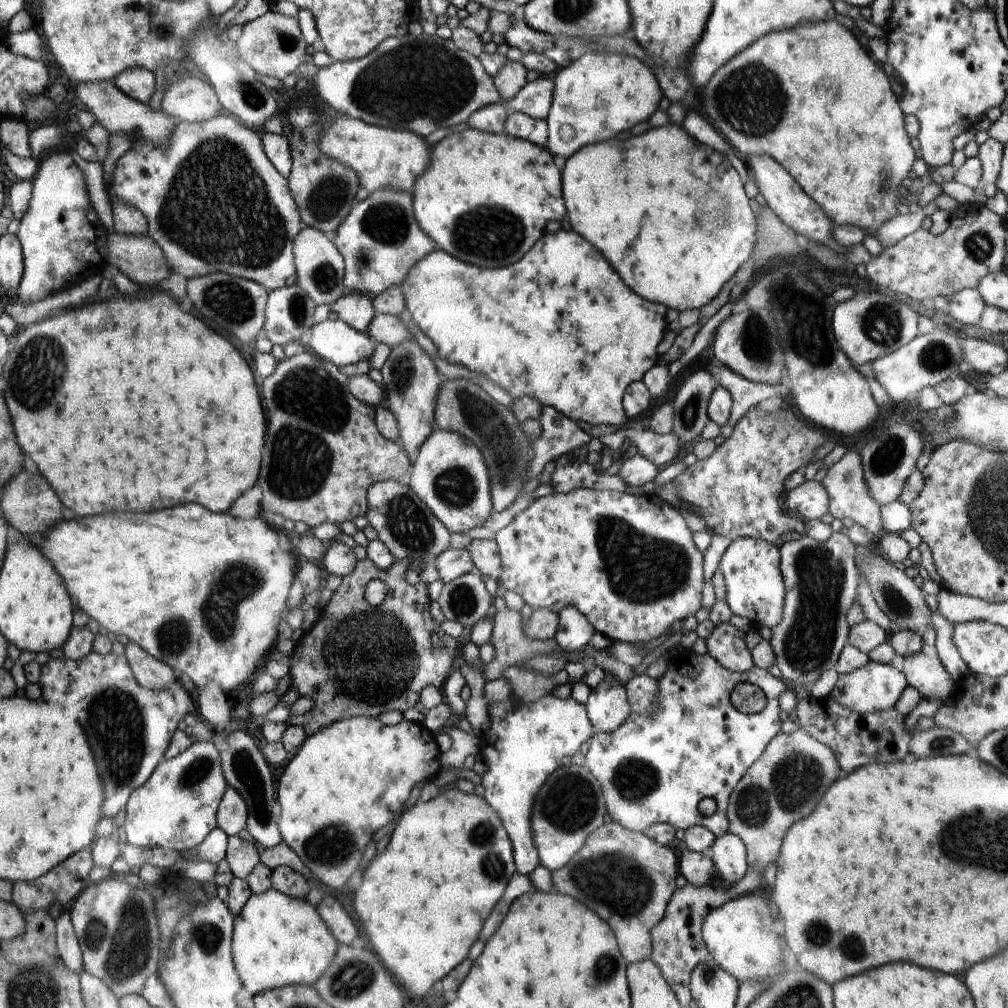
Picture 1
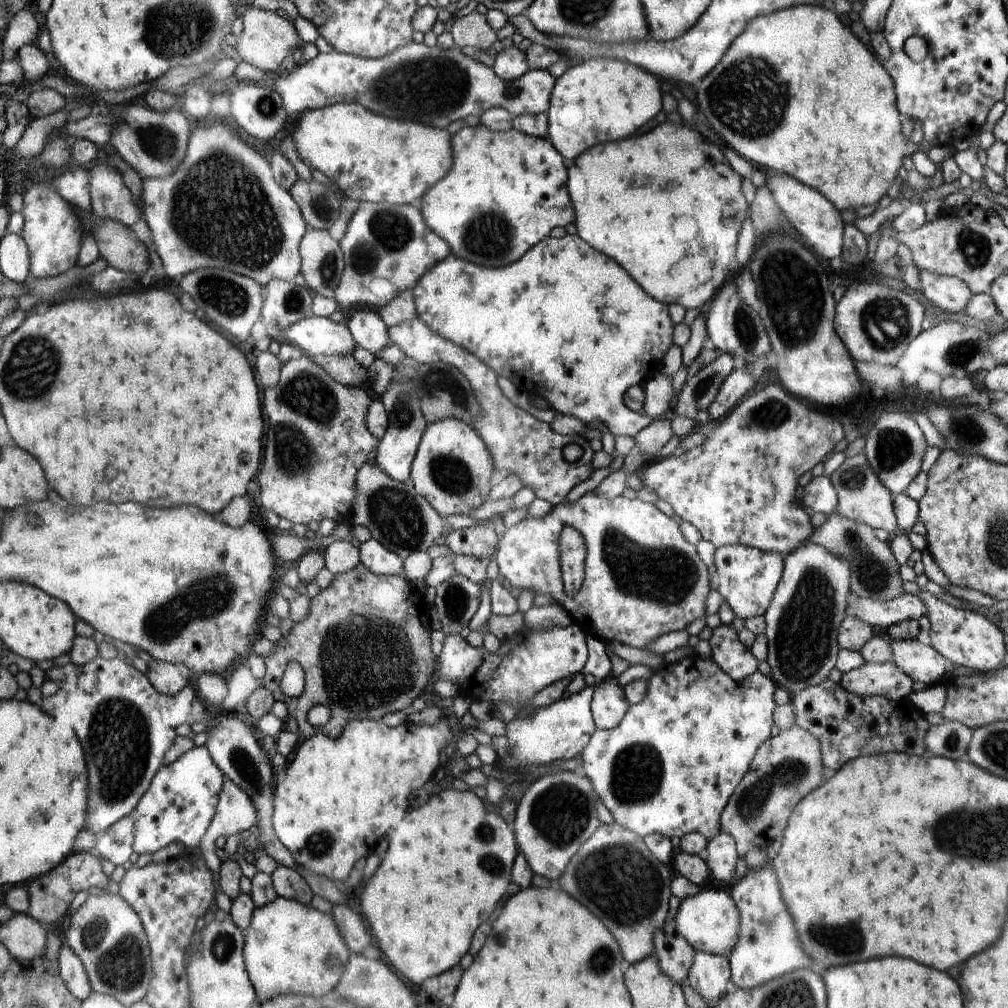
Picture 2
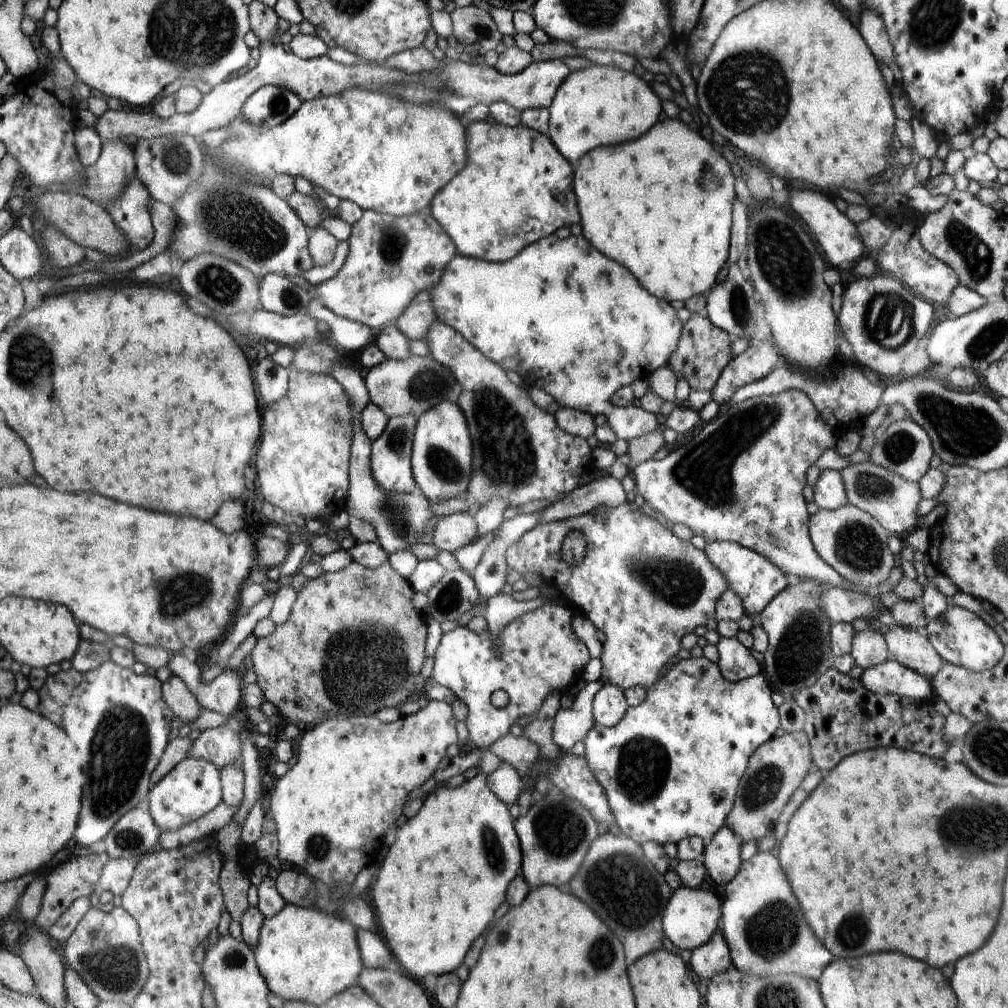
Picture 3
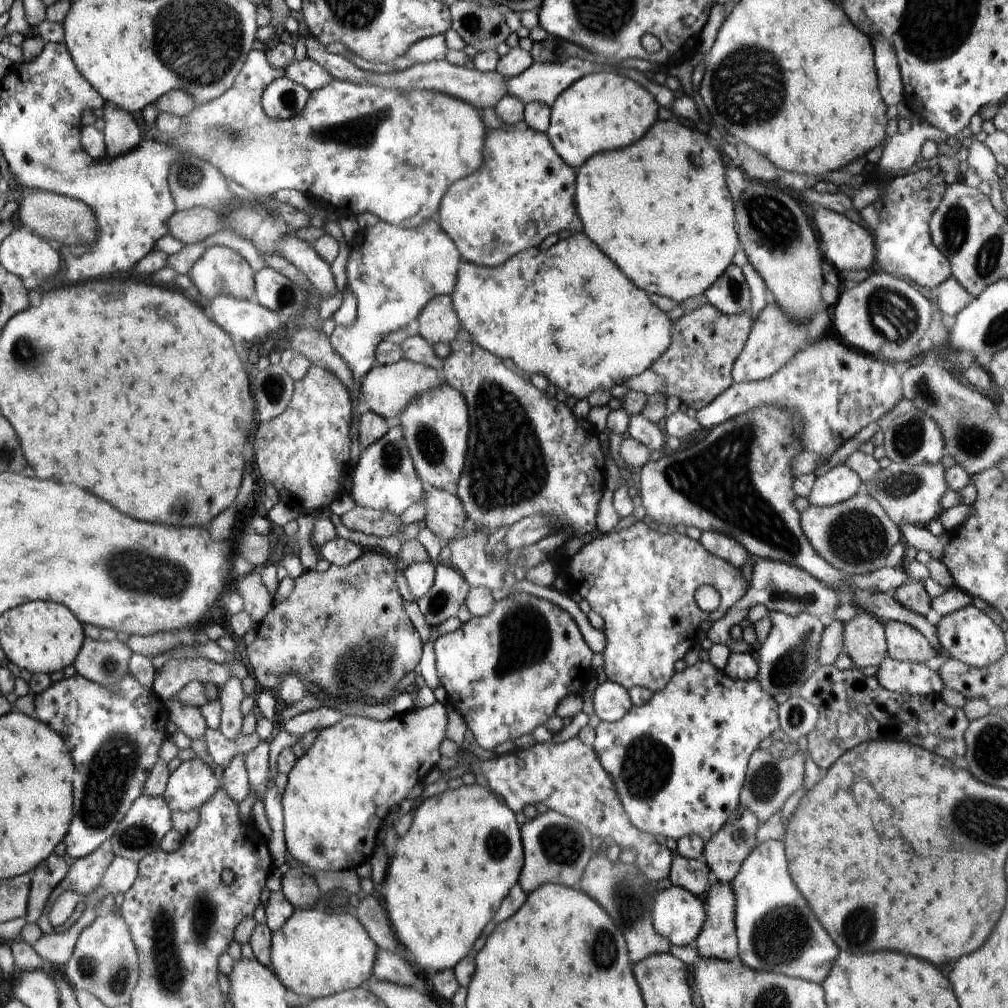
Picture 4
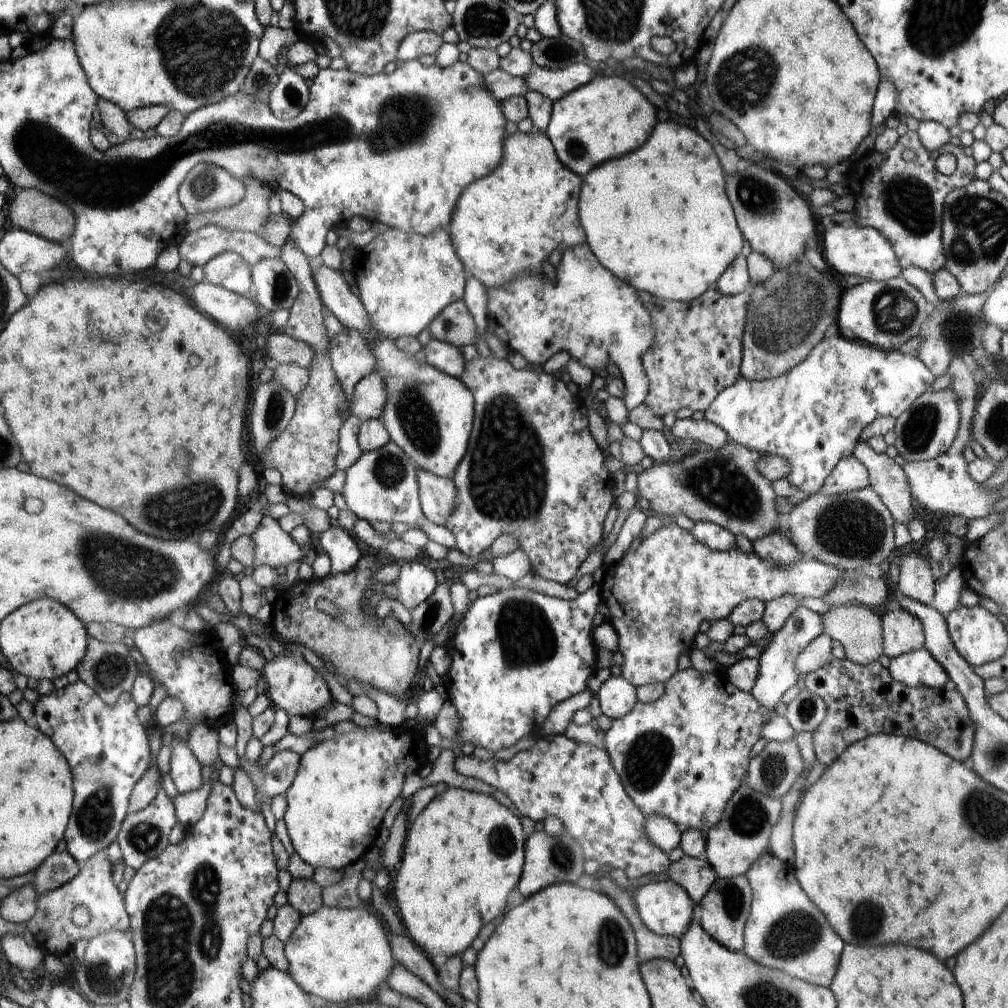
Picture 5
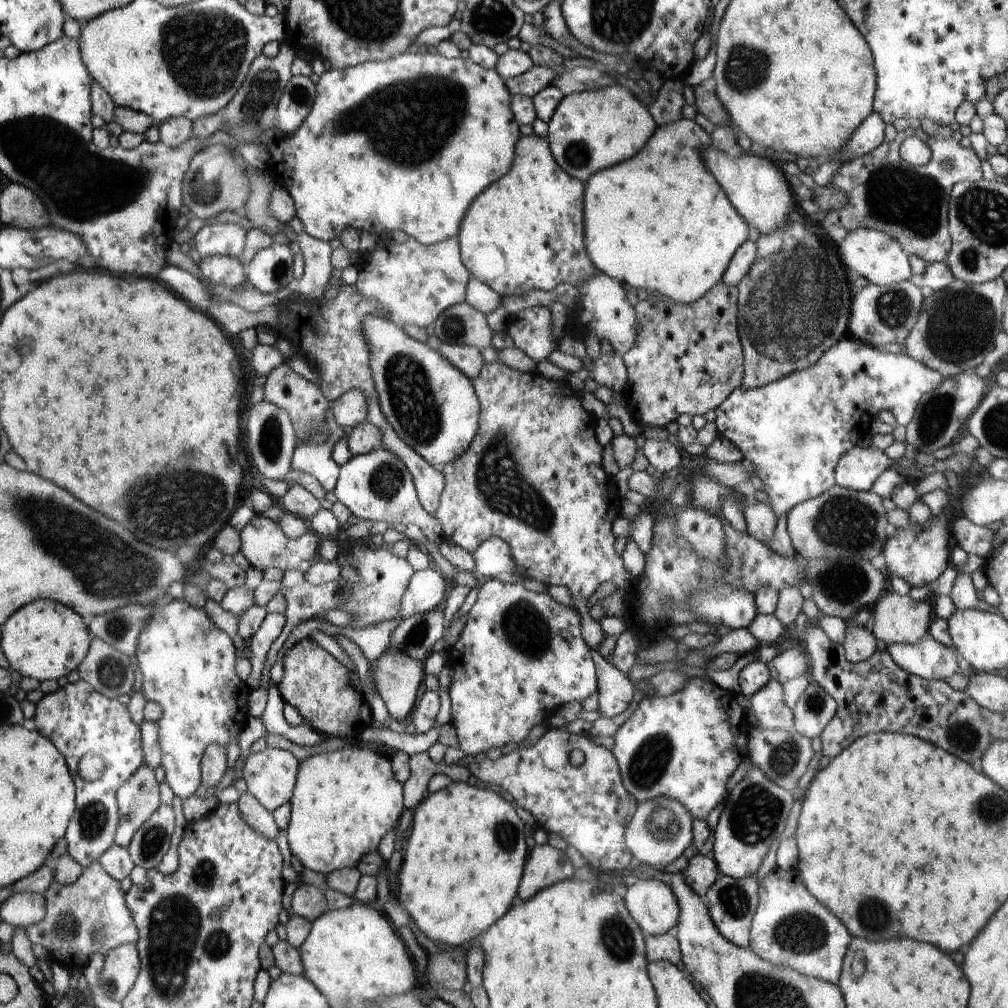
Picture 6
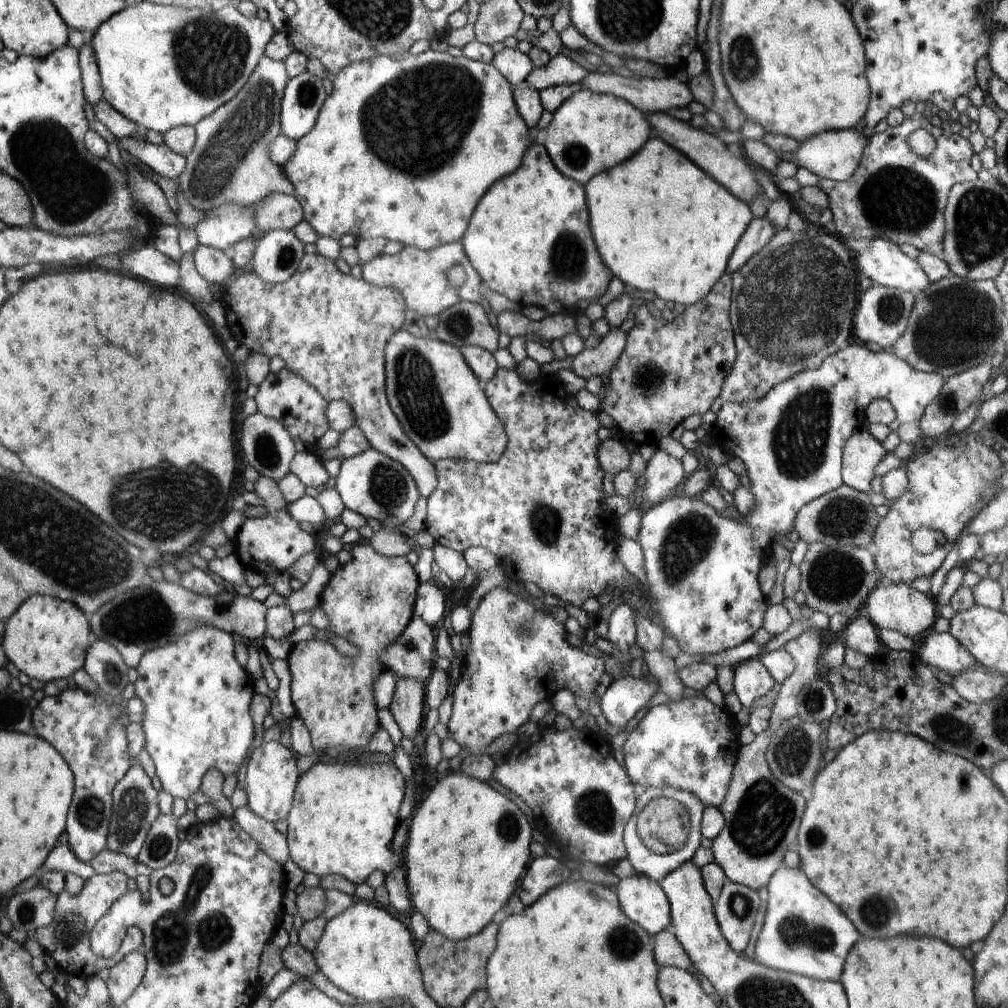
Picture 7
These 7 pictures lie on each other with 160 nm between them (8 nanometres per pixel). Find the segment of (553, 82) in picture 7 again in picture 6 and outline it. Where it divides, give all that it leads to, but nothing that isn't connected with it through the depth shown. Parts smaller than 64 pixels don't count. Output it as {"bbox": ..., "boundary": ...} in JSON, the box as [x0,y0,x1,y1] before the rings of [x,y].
{"bbox":[503,65,558,97],"boundary":[[[533,65],[524,74],[511,79],[503,79],[503,81],[511,95],[533,97],[544,87],[550,85],[550,81],[555,77],[556,71],[558,70]]]}

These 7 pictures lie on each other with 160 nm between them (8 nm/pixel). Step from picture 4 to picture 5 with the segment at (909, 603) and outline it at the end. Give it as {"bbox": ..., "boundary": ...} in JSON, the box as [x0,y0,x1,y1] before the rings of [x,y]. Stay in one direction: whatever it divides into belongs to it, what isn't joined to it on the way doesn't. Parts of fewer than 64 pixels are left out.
{"bbox":[895,552,936,607],"boundary":[[[911,552],[908,556],[903,556],[903,554],[898,555],[902,555],[902,558],[898,561],[900,575],[895,590],[900,591],[906,598],[932,607],[936,578],[933,571],[928,568],[929,562],[926,562],[922,556],[918,556],[918,554],[915,554],[914,552]]]}

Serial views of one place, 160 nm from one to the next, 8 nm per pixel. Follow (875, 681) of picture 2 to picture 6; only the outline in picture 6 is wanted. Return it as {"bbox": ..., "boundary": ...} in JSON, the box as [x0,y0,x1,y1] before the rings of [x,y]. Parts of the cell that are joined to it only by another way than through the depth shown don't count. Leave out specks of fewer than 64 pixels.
{"bbox":[886,636,964,681],"boundary":[[[924,636],[913,645],[887,646],[886,652],[904,672],[926,680],[943,681],[964,670],[958,662],[958,654],[931,636]]]}

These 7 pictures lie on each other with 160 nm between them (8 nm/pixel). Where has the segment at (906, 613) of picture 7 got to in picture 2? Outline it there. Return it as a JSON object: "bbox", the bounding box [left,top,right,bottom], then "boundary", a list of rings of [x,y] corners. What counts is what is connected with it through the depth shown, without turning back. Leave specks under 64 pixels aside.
{"bbox":[888,639,948,686],"boundary":[[[917,639],[888,640],[893,652],[892,661],[914,682],[921,682],[926,686],[945,682],[948,659],[932,645],[924,645]]]}

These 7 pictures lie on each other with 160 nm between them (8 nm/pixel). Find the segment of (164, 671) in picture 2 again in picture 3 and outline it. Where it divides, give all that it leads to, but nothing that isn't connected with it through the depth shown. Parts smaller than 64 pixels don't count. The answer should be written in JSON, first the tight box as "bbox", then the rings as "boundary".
{"bbox":[161,675,202,724],"boundary":[[[172,675],[161,683],[161,691],[167,707],[185,724],[194,721],[202,713],[202,706],[180,677]]]}

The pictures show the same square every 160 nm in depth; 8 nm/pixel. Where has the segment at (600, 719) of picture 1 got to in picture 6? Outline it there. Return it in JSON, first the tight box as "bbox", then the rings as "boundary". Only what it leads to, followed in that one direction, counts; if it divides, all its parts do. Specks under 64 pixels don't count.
{"bbox":[590,649,636,717],"boundary":[[[590,649],[590,654],[597,674],[596,693],[599,698],[599,710],[607,717],[618,716],[630,706],[636,686],[627,675],[608,663],[598,651]]]}

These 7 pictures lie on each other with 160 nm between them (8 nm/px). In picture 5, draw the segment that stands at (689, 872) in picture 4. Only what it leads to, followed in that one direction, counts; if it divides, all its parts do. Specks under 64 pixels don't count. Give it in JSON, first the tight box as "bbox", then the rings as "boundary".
{"bbox":[666,855,717,906],"boundary":[[[687,855],[671,863],[666,874],[671,881],[679,884],[688,893],[696,906],[717,879],[714,869],[707,860]]]}

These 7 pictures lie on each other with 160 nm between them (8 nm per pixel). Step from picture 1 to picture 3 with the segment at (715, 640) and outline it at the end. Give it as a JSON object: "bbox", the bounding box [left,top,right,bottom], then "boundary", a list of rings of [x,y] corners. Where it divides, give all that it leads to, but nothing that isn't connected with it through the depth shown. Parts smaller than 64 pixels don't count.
{"bbox":[715,637,763,682],"boundary":[[[720,637],[715,644],[718,649],[719,666],[722,676],[729,681],[736,682],[762,672],[763,667],[736,637]]]}

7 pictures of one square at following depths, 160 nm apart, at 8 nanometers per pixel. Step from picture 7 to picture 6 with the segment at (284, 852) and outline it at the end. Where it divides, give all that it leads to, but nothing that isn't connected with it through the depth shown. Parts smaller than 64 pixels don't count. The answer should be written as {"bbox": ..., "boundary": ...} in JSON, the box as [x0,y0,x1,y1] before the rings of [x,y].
{"bbox":[237,792,279,840],"boundary":[[[246,792],[239,796],[237,805],[240,814],[256,832],[263,834],[266,838],[275,840],[279,828],[274,822],[272,813],[260,804],[252,794]]]}

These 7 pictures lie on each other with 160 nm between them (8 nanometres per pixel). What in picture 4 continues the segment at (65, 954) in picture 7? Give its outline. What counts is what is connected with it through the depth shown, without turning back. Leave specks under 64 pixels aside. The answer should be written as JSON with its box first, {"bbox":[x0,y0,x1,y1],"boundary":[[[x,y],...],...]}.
{"bbox":[36,847,114,935],"boundary":[[[98,847],[94,852],[88,854],[88,856],[76,859],[75,862],[72,862],[72,864],[69,865],[66,876],[50,893],[42,914],[36,922],[44,935],[68,930],[68,928],[82,916],[82,913],[86,908],[84,901],[80,901],[75,906],[75,911],[72,913],[72,916],[60,926],[52,926],[52,924],[50,924],[48,913],[50,912],[53,902],[56,902],[56,899],[63,892],[74,891],[78,894],[83,894],[84,896],[89,895],[89,892],[92,892],[98,884],[100,884],[108,865],[112,862],[114,857],[114,853],[106,852],[101,847]]]}

